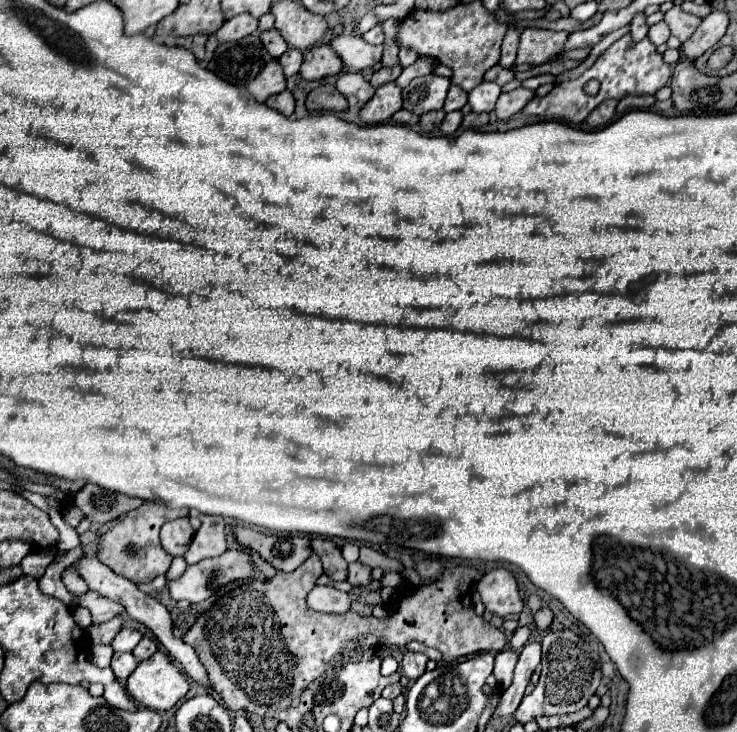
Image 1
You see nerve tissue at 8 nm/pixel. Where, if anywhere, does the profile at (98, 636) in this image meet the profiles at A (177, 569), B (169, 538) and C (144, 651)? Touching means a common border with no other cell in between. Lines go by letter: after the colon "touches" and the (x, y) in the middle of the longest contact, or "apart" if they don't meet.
A: apart
B: apart
C: apart

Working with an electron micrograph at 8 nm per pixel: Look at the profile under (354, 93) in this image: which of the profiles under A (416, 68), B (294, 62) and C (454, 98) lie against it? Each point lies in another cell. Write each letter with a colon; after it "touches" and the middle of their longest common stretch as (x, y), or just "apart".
A: apart
B: apart
C: apart

